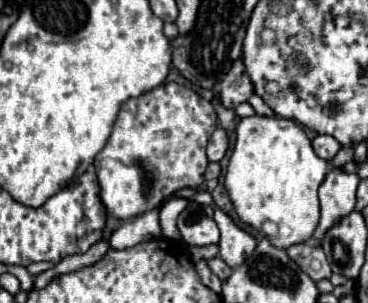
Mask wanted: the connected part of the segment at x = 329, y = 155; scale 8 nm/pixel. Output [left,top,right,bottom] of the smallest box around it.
[312,135,340,161]

